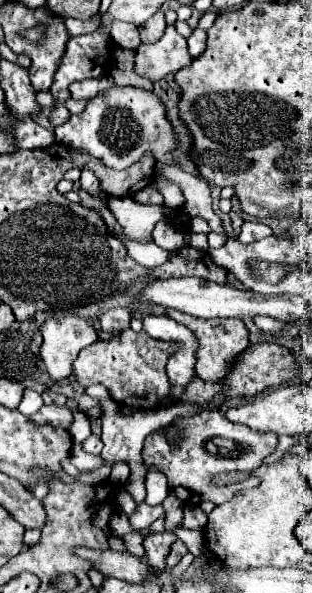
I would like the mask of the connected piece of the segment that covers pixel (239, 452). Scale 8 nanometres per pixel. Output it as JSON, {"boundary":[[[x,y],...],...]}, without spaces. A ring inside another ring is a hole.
{"boundary":[[[203,410],[201,414],[193,418],[177,418],[175,428],[181,432],[179,442],[171,446],[165,440],[165,430],[161,428],[149,438],[145,438],[143,446],[143,458],[147,466],[157,466],[159,470],[165,472],[169,478],[169,488],[173,494],[177,494],[183,500],[191,500],[195,504],[201,504],[205,500],[211,500],[215,504],[227,502],[233,494],[253,488],[259,484],[257,478],[249,476],[243,482],[237,482],[233,486],[213,486],[211,480],[219,474],[229,474],[229,472],[247,472],[251,474],[255,468],[263,464],[263,458],[275,452],[277,446],[277,436],[269,432],[255,432],[243,424],[229,422],[221,410]]]}

